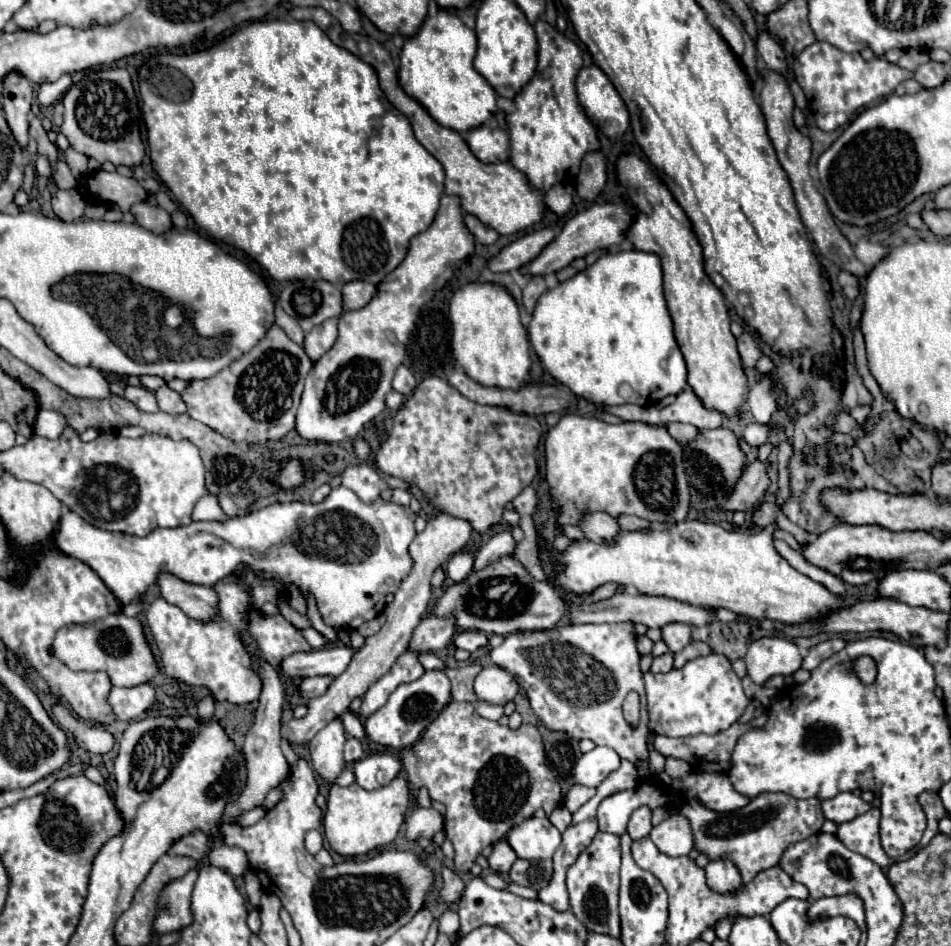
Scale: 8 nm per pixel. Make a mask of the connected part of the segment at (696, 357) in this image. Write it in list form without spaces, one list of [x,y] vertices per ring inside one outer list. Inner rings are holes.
[[[622,156],[618,160],[618,180],[628,188],[632,194],[628,200],[638,208],[638,216],[628,230],[628,240],[634,242],[636,250],[654,252],[662,260],[664,296],[674,322],[676,342],[688,366],[690,388],[708,410],[720,412],[726,418],[738,418],[746,406],[748,378],[738,356],[736,338],[730,332],[724,296],[706,276],[702,246],[694,236],[688,216],[638,156]]]

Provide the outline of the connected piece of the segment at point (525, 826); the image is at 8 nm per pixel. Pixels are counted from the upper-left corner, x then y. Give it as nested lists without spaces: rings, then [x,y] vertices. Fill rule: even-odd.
[[[528,818],[510,830],[508,844],[516,856],[524,860],[552,858],[560,846],[560,832],[548,818]]]

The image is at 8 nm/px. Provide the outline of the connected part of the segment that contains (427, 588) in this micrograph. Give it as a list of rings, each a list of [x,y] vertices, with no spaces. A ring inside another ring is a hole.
[[[438,510],[434,512],[434,516],[426,524],[424,532],[420,532],[414,538],[414,542],[410,544],[410,556],[412,556],[414,566],[412,566],[410,574],[402,580],[392,606],[388,604],[384,610],[386,624],[380,628],[378,634],[366,638],[364,646],[354,654],[346,672],[342,672],[342,676],[336,676],[332,680],[330,688],[322,696],[308,702],[308,714],[304,718],[292,718],[282,724],[280,730],[282,730],[284,740],[288,740],[292,746],[308,744],[318,730],[322,730],[332,718],[346,712],[348,704],[354,698],[362,696],[372,686],[372,682],[376,682],[382,674],[386,674],[390,670],[394,660],[406,650],[406,644],[410,644],[410,636],[412,636],[414,628],[420,624],[422,614],[426,614],[426,610],[428,610],[428,604],[432,598],[430,578],[432,578],[434,570],[440,568],[452,554],[458,554],[466,546],[466,542],[470,542],[470,538],[472,538],[472,528],[470,528],[468,520],[454,518],[448,512],[438,512]]]

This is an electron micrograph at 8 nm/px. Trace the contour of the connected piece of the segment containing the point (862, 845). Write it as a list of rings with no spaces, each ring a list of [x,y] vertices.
[[[870,808],[866,814],[838,826],[836,836],[856,854],[870,858],[880,868],[892,866],[896,860],[886,856],[880,844],[880,810]]]

